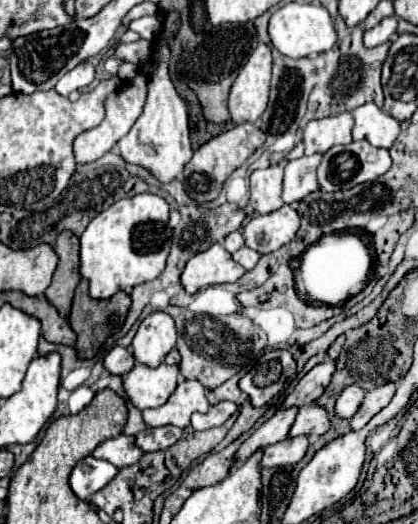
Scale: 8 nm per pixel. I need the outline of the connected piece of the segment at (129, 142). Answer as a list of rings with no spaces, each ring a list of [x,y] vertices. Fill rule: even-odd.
[[[161,44],[157,50],[157,66],[149,78],[149,96],[141,118],[135,122],[131,132],[119,140],[121,156],[131,164],[141,164],[149,168],[159,182],[171,182],[183,172],[183,166],[191,160],[191,134],[189,134],[189,114],[185,100],[177,94],[175,84],[169,76],[171,48]],[[139,146],[151,146],[151,150],[139,150]]]

